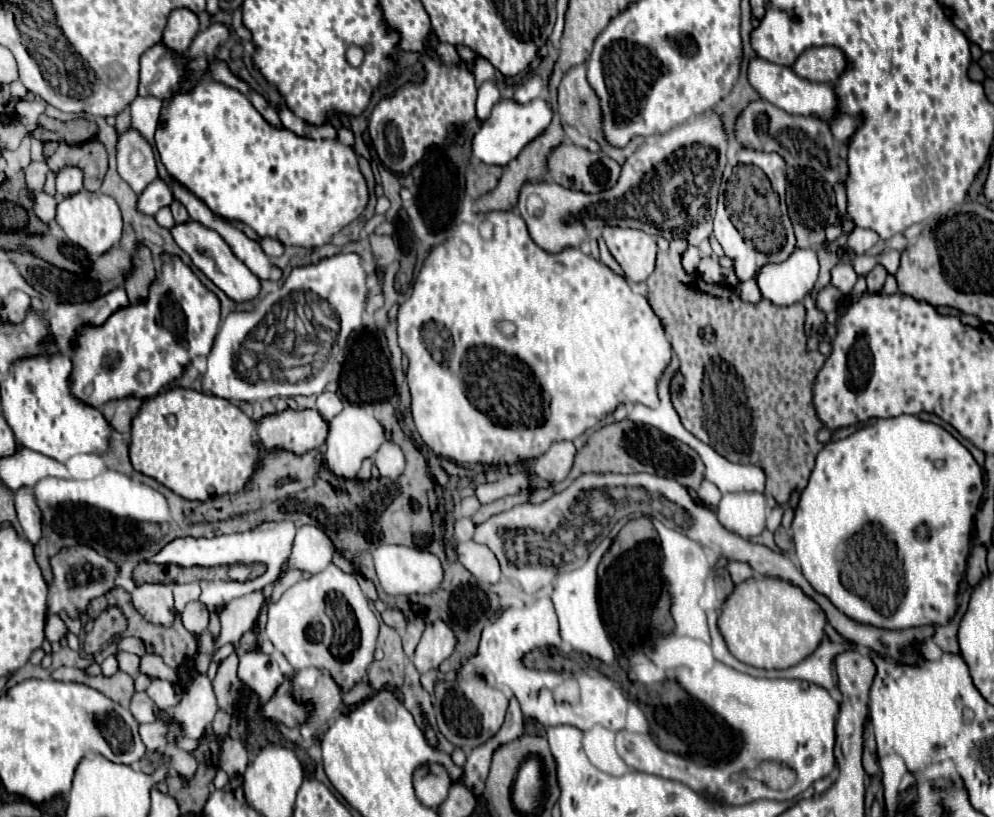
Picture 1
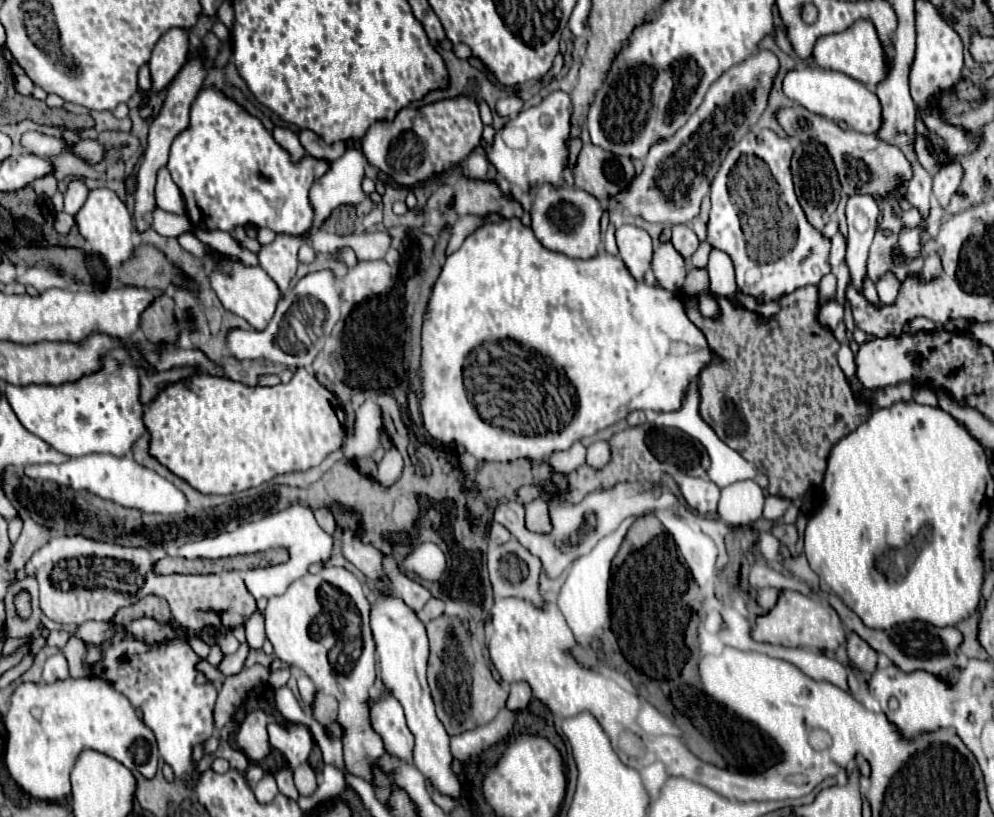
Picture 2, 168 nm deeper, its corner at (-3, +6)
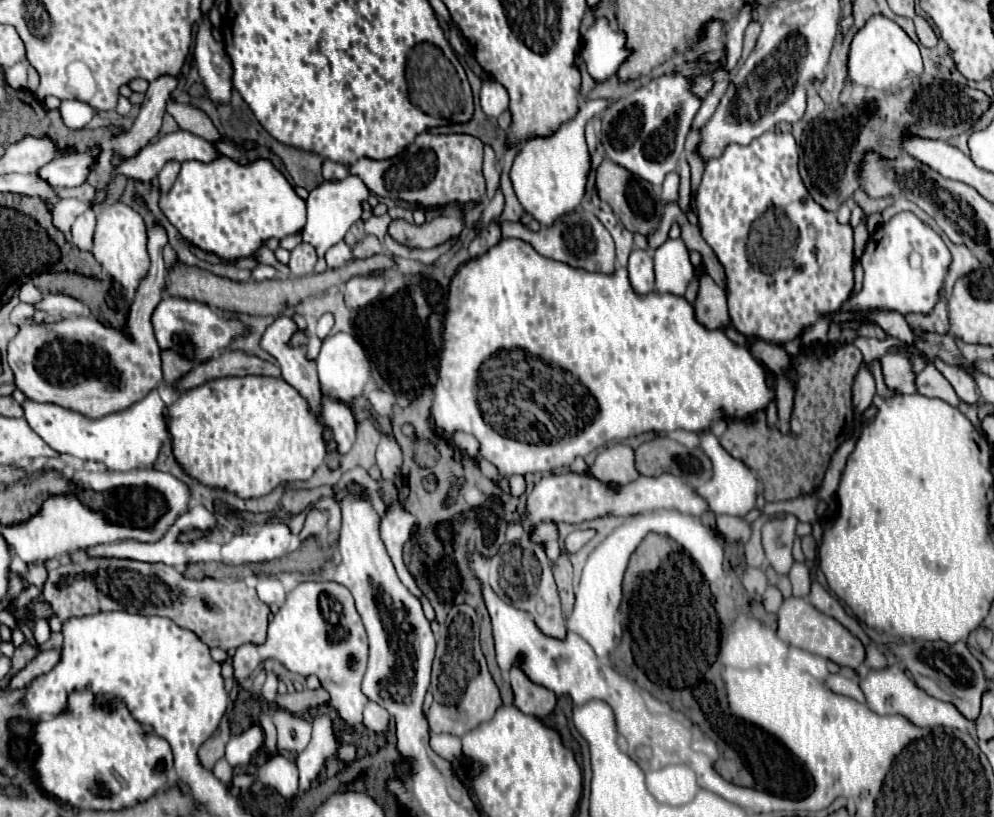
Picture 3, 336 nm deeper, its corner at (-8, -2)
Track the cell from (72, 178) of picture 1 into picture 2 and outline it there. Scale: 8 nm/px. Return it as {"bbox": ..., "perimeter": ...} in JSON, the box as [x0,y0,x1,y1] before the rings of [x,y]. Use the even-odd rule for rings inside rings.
{"bbox":[64,180,88,216],"perimeter":[[[72,180],[68,186],[68,192],[64,194],[64,212],[74,216],[86,202],[88,198],[88,188],[84,186],[82,180]]]}

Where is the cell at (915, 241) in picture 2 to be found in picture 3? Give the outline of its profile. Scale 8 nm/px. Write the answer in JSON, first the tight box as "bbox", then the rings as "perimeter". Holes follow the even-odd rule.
{"bbox":[841,212,951,314],"perimeter":[[[901,212],[887,224],[881,224],[869,238],[861,256],[865,270],[863,290],[855,298],[847,300],[841,310],[885,308],[897,310],[901,314],[929,314],[939,300],[939,290],[943,288],[949,262],[951,254],[941,236],[931,226],[923,224],[915,214]]]}

